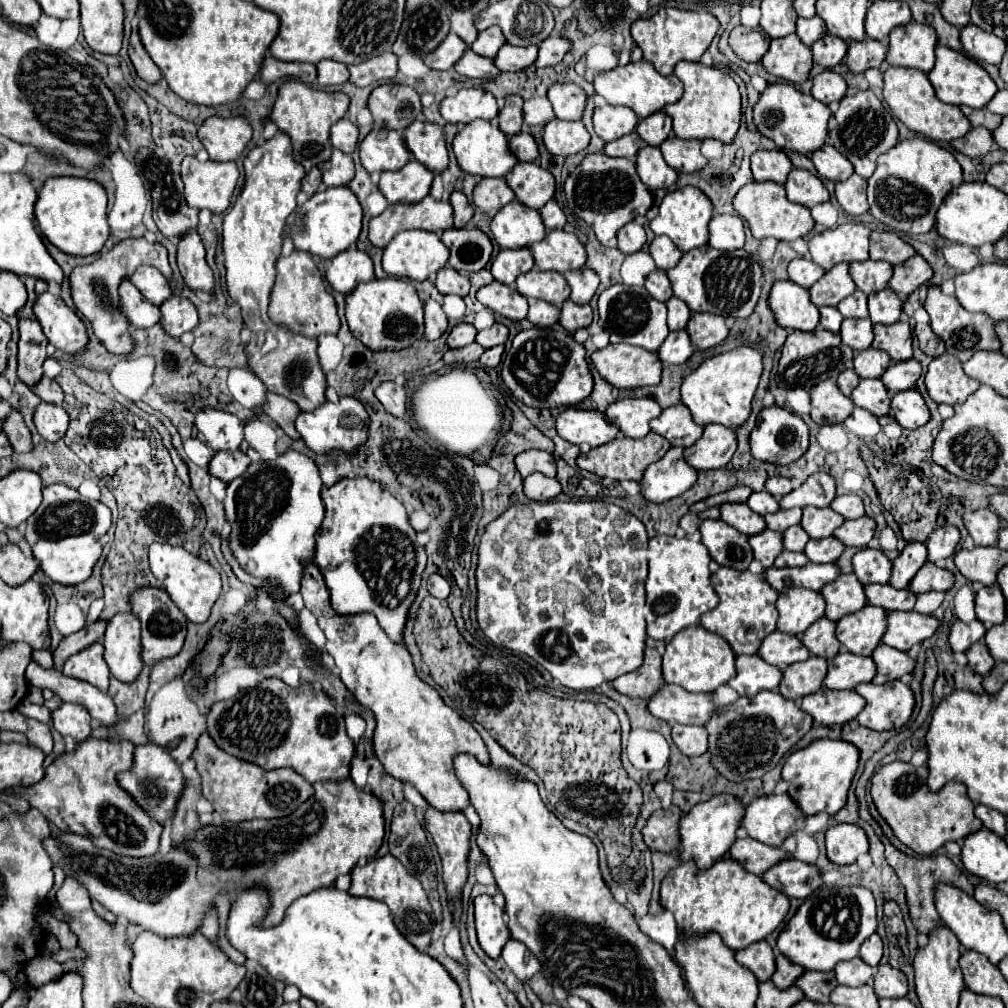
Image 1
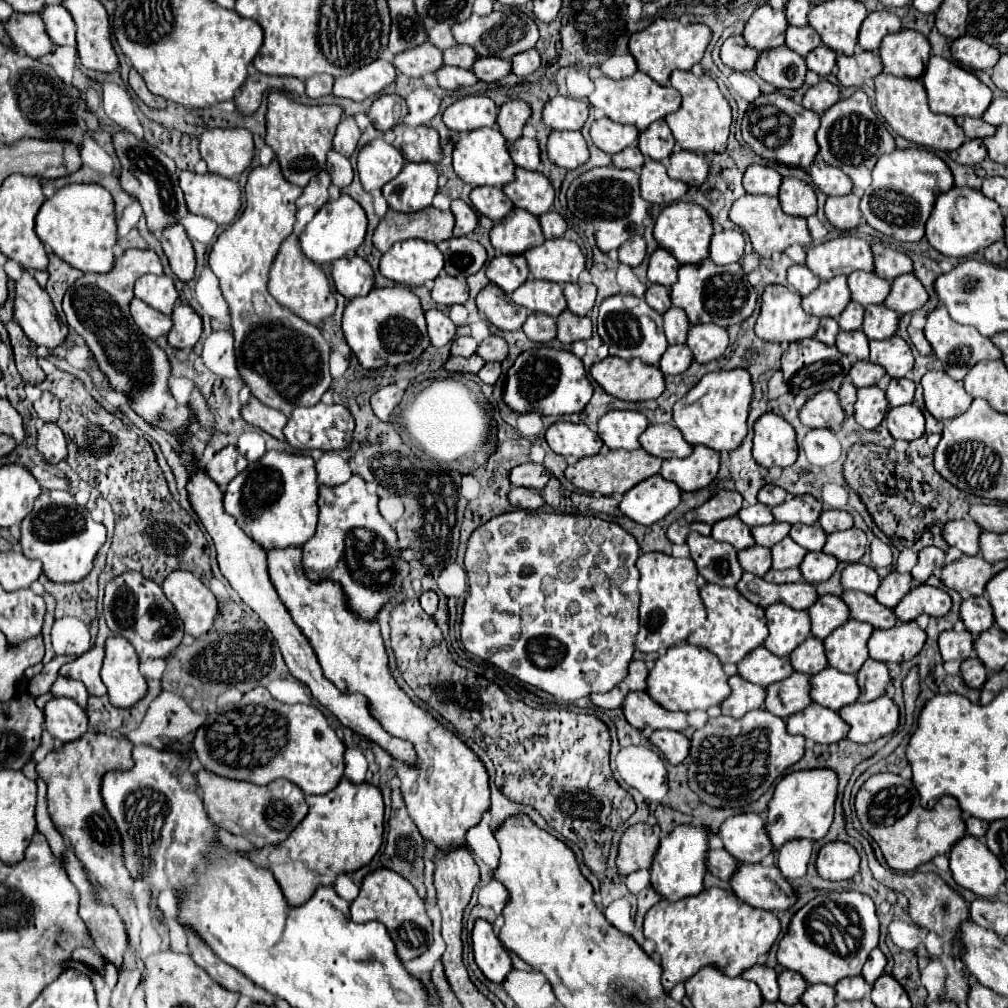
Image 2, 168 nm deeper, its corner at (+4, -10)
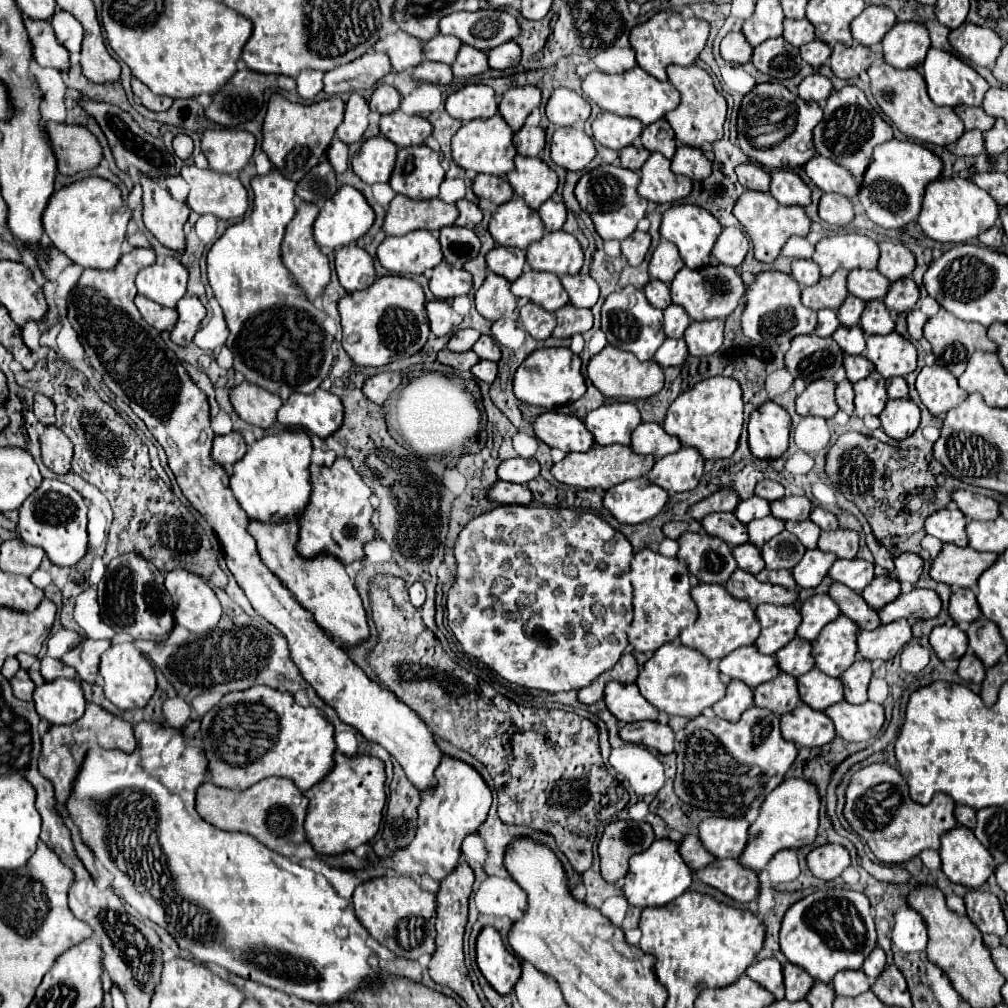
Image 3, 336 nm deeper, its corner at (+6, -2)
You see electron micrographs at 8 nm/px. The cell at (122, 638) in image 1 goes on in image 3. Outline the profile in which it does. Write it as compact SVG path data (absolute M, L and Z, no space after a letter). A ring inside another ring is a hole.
M134 642L112 644L100 658L100 676L104 678L106 698L120 710L134 710L146 706L146 702L156 690L154 668L148 662L148 658L134 646Z

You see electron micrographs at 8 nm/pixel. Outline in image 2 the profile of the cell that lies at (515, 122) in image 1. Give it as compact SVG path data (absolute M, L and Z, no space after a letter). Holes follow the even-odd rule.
M510 100L504 106L500 106L500 112L498 112L498 128L500 128L502 136L508 142L518 140L522 136L524 124L526 124L526 120L530 116L532 116L532 110L522 100Z

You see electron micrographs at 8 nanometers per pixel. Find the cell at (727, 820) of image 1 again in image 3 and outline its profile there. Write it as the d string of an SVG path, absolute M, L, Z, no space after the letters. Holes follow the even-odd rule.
M668 838L654 840L648 850L634 854L630 858L630 870L622 880L624 896L630 906L664 906L684 894L692 884L692 870L680 856L680 842L672 842Z

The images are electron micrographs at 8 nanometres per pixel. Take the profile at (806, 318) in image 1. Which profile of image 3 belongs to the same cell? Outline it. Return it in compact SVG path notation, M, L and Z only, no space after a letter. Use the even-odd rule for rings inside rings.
M760 272L746 292L746 310L742 314L742 330L756 342L788 344L798 334L810 334L816 328L816 312L800 302L800 286L790 274Z

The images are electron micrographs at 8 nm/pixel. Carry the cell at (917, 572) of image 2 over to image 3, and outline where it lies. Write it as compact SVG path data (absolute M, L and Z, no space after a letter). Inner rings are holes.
M904 552L900 556L896 556L894 560L896 564L896 578L900 582L910 582L912 586L918 582L920 574L922 574L922 566L924 566L924 560L920 554L914 554L914 552Z

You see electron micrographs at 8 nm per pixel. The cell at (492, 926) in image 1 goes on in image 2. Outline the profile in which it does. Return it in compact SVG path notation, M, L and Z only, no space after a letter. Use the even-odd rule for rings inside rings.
M476 920L476 926L472 930L472 950L474 950L474 958L482 974L490 982L502 984L504 978L512 970L512 962L510 962L508 952L496 938L490 922Z

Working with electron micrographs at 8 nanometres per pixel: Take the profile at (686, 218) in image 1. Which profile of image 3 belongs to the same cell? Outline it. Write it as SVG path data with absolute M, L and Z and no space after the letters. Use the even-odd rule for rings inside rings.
M678 204L678 206L668 208L660 222L660 236L678 246L684 264L692 270L708 264L712 246L714 246L720 230L722 230L722 226L718 224L718 220L708 210L704 210L702 206L694 206L694 204Z

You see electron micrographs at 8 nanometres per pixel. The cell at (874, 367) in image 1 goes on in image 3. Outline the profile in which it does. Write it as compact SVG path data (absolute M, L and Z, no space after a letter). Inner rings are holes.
M844 356L844 368L852 384L874 372L874 366L866 356Z

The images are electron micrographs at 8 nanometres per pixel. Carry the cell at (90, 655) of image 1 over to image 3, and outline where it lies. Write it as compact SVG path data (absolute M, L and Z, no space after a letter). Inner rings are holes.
M86 638L82 642L82 646L66 652L62 656L62 662L66 666L72 666L78 676L90 684L96 682L98 678L98 664L100 664L100 654L104 650L110 648L110 640L92 640L92 638Z

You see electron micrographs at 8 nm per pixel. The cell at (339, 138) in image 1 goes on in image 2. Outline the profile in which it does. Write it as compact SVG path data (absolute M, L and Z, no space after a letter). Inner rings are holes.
M348 116L344 118L338 128L336 128L336 136L334 136L334 150L338 150L340 154L344 154L346 158L352 156L352 152L356 150L358 146L358 140L360 140L360 128L354 120L354 116Z

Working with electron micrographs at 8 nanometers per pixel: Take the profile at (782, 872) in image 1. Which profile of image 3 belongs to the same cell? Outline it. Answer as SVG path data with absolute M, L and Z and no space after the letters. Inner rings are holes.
M734 858L716 860L712 866L706 866L706 870L696 870L694 876L738 902L752 902L760 894L758 872L742 866Z

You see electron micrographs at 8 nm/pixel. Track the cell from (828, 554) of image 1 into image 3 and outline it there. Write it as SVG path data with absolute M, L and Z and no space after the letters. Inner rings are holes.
M820 548L806 550L804 558L792 568L796 584L800 588L816 588L822 582L822 578L828 574L834 560L836 560L834 554L822 552Z

